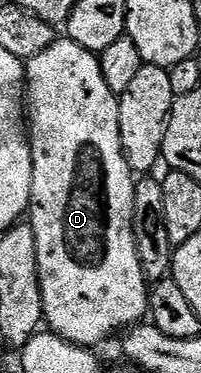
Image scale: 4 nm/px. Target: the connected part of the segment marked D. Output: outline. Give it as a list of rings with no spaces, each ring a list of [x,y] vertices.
[[[57,39],[45,51],[30,58],[25,65],[25,101],[29,106],[29,136],[31,138],[31,158],[33,159],[33,187],[31,188],[31,208],[29,224],[35,236],[35,250],[39,264],[39,286],[43,300],[43,319],[46,328],[71,341],[75,345],[95,347],[98,341],[106,339],[110,333],[126,330],[148,316],[147,295],[149,282],[143,275],[139,256],[135,251],[135,236],[131,231],[131,216],[135,202],[136,178],[127,165],[121,147],[119,134],[119,97],[111,90],[105,77],[101,75],[98,56],[90,53],[85,47],[73,43],[70,39]]]

